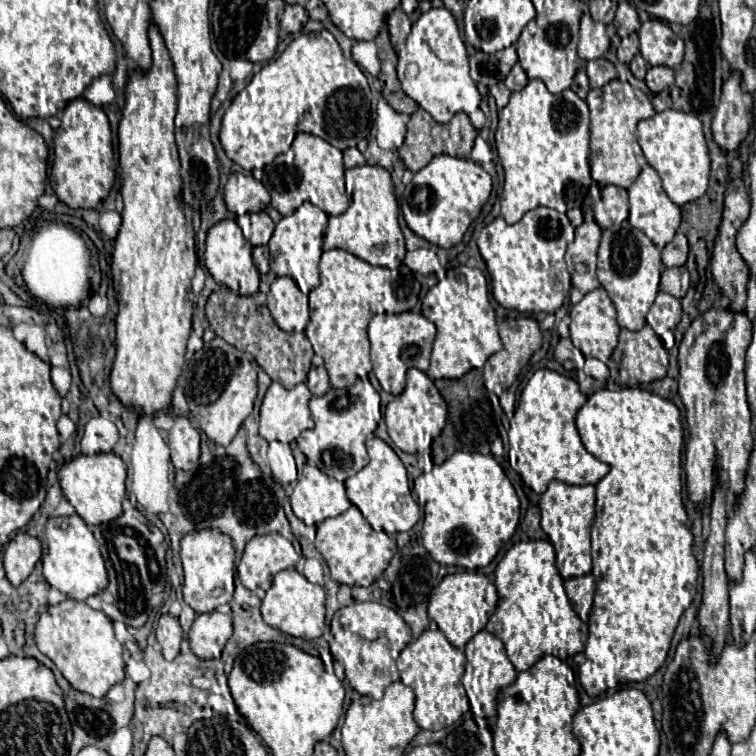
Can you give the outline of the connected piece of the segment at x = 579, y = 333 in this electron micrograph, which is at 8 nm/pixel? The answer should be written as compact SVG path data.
M596 288L592 292L588 292L576 306L572 306L569 316L571 322L569 325L570 339L574 346L582 350L582 354L588 358L598 358L602 362L608 362L608 358L612 356L616 342L618 342L618 324L616 324L616 310L612 300L608 298L604 288Z

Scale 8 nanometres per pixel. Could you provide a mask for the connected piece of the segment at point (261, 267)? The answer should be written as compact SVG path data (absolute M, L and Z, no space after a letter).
M256 246L254 252L252 252L252 258L254 258L254 264L258 268L260 274L268 274L270 270L270 252L268 252L268 246Z

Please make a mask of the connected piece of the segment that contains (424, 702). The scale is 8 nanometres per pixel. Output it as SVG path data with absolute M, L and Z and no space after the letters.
M424 630L418 640L410 642L400 652L396 664L400 670L400 680L406 686L412 686L416 694L414 720L422 730L442 730L470 710L469 700L460 682L466 668L466 656L462 650L454 648L440 630Z

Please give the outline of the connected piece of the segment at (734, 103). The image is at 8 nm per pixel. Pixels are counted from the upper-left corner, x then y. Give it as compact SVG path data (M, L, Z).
M730 74L722 86L720 106L712 118L712 136L722 152L734 152L746 138L752 118L752 96L740 90L740 76Z

